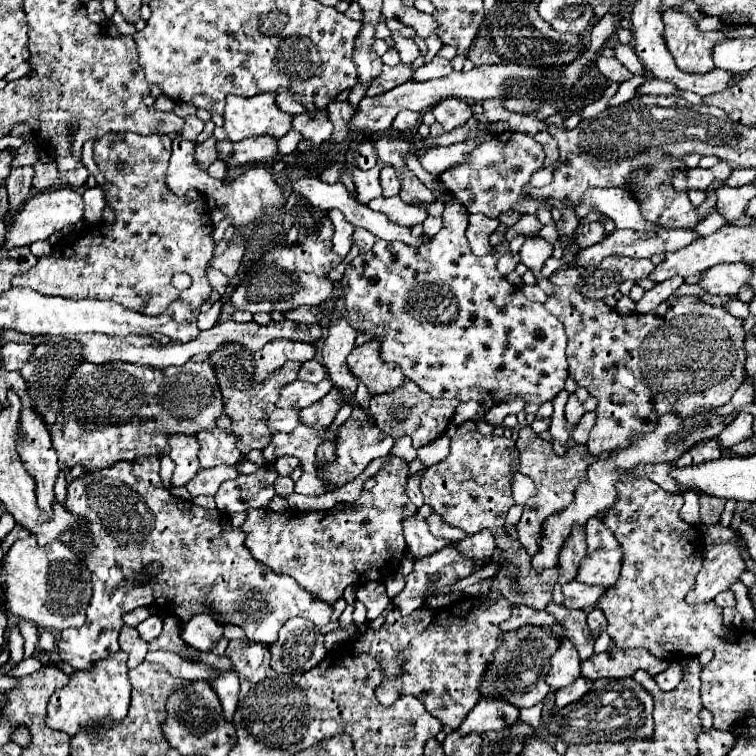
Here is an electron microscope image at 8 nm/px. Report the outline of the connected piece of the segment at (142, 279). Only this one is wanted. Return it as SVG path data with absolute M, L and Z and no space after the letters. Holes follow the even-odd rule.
M120 133L120 135L106 135L94 143L94 161L102 175L106 177L106 191L108 203L116 211L114 225L94 225L88 231L70 233L60 239L58 245L52 247L50 257L40 257L38 263L22 275L12 279L12 285L30 287L40 291L42 295L58 295L70 299L98 299L106 297L126 309L138 311L148 317L162 315L170 303L184 301L192 309L198 309L202 301L210 297L210 283L206 277L208 261L214 253L214 239L212 239L212 219L206 197L198 191L190 191L182 197L176 197L172 191L164 187L164 173L168 167L168 159L172 155L172 139L168 135L136 135L136 133ZM116 163L126 163L126 169L120 173L116 171ZM174 273L188 273L192 277L192 285L184 291L178 291L172 285Z

